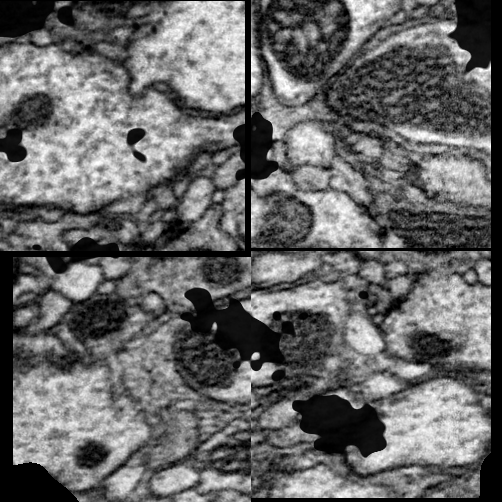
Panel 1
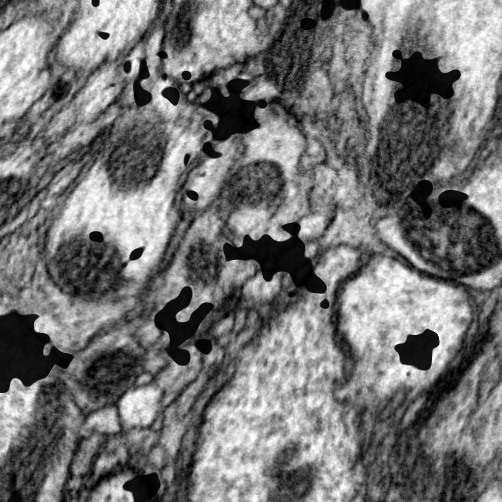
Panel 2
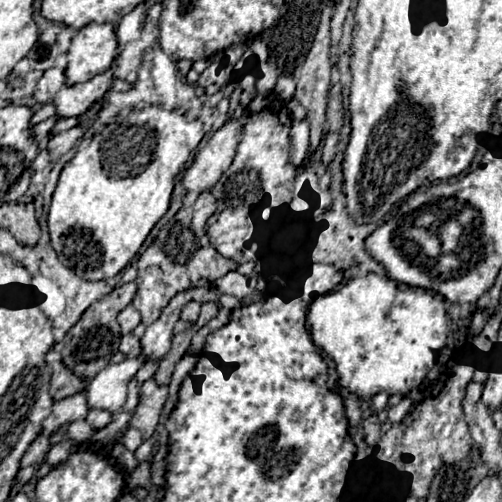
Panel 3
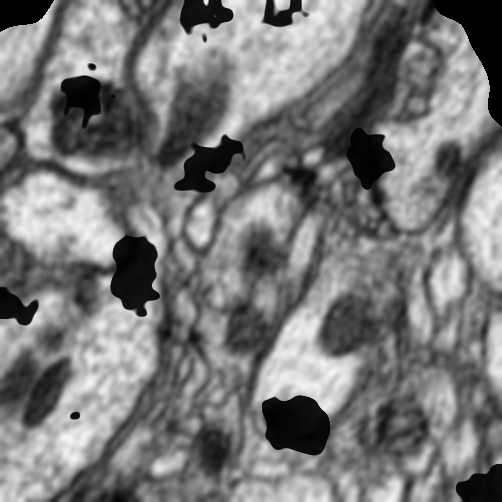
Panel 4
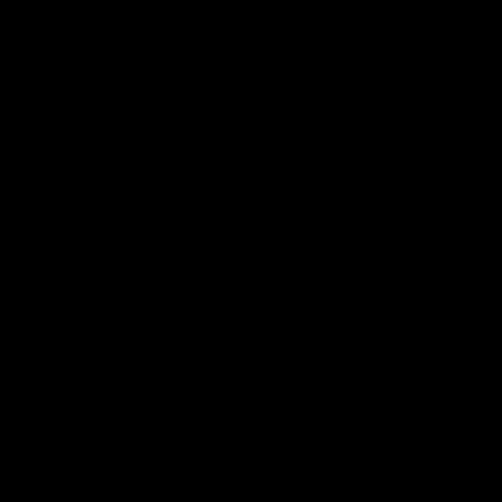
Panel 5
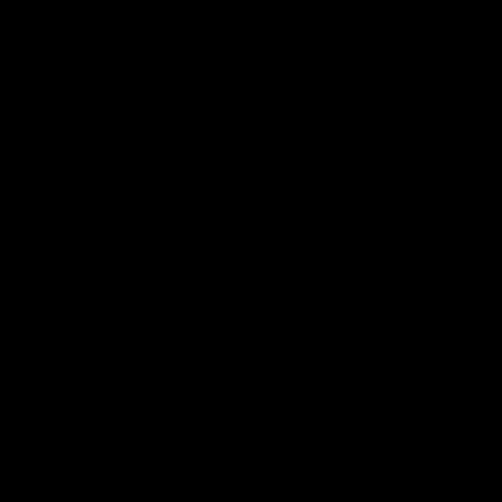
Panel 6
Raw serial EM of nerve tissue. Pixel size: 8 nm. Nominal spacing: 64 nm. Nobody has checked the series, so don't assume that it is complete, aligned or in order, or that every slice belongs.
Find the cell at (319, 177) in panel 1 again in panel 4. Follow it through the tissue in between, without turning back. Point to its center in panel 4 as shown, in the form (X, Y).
(274, 166)

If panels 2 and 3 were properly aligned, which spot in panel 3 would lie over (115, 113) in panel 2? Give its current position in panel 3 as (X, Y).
(105, 84)

